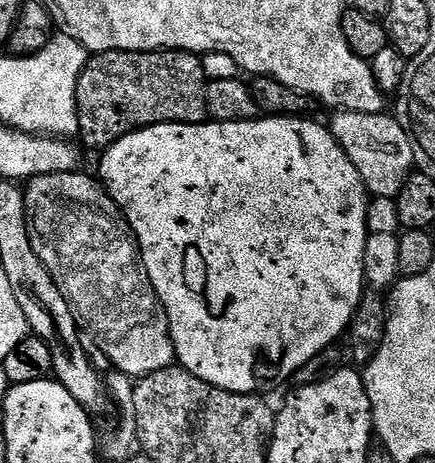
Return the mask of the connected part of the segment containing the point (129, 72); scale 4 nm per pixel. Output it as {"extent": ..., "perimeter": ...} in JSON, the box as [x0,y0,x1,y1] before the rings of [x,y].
{"extent":[75,50,208,148],"perimeter":[[[114,50],[88,57],[87,67],[81,72],[75,93],[79,117],[78,137],[83,138],[84,147],[87,145],[106,148],[133,132],[157,124],[197,124],[208,121],[205,104],[207,83],[202,57],[188,54],[185,50]]]}

